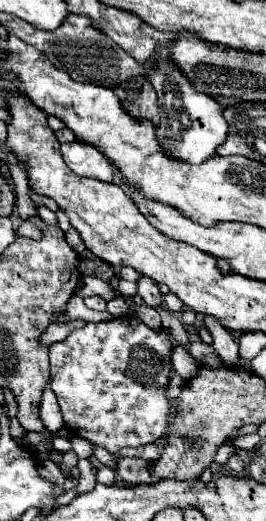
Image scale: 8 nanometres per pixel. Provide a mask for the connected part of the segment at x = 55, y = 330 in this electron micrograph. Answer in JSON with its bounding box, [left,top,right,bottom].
[42,320,86,346]

